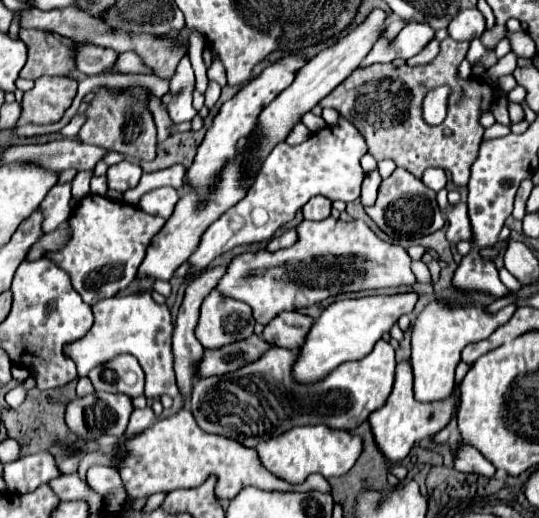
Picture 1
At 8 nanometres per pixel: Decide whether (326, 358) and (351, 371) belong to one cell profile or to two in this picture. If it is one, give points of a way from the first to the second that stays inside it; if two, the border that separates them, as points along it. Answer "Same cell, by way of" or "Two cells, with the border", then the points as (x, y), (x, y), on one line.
Two cells, with the border (315, 384), (320, 380), (325, 380), (326, 376), (329, 376), (330, 372), (333, 372), (340, 364), (361, 360), (371, 352)

